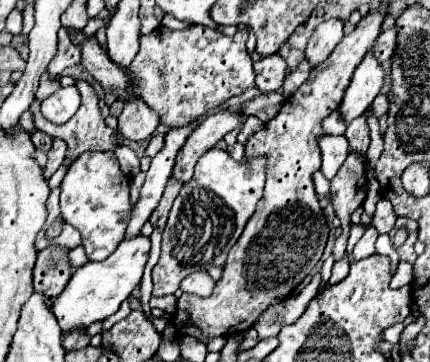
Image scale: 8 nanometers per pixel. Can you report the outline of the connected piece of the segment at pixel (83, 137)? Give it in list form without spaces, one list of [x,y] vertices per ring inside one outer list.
[[[77,81],[75,85],[77,85],[77,89],[79,89],[83,101],[81,101],[79,111],[73,115],[73,121],[67,121],[67,123],[61,125],[61,127],[51,127],[51,123],[43,123],[43,117],[41,117],[40,113],[40,102],[34,101],[30,106],[32,115],[35,115],[35,125],[39,127],[39,131],[45,131],[45,133],[51,135],[51,137],[61,137],[61,139],[65,139],[65,143],[67,143],[67,147],[69,147],[65,159],[67,159],[69,163],[71,163],[73,159],[77,159],[77,155],[81,155],[83,151],[95,151],[95,149],[97,149],[97,151],[111,151],[111,149],[117,145],[117,129],[109,129],[109,127],[105,125],[105,117],[101,115],[99,97],[97,97],[93,85],[89,85],[87,81]]]

